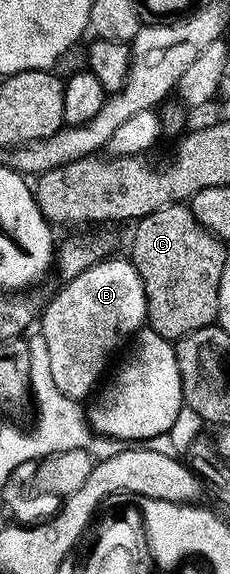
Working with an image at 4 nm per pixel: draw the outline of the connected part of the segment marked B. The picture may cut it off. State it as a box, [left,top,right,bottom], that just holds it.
[41,257,147,401]

